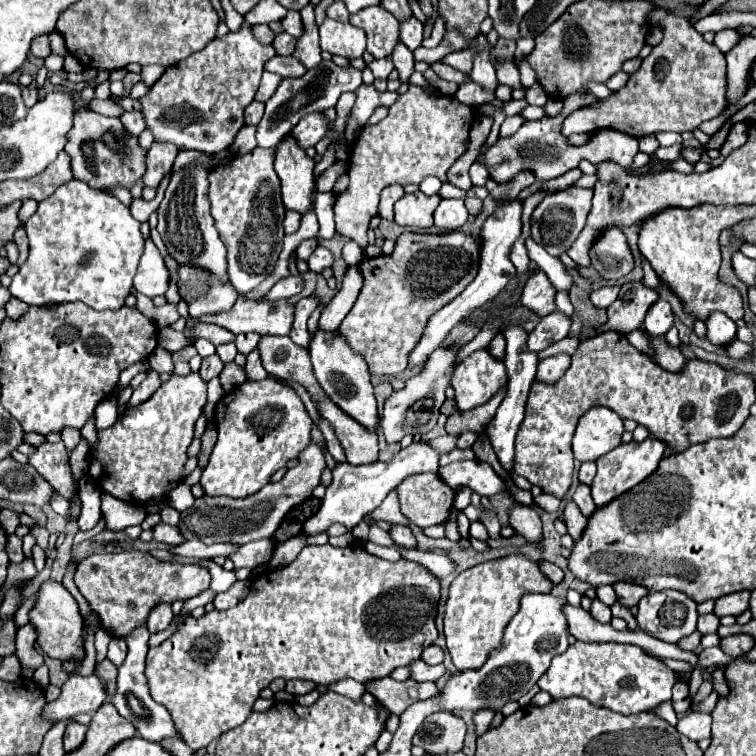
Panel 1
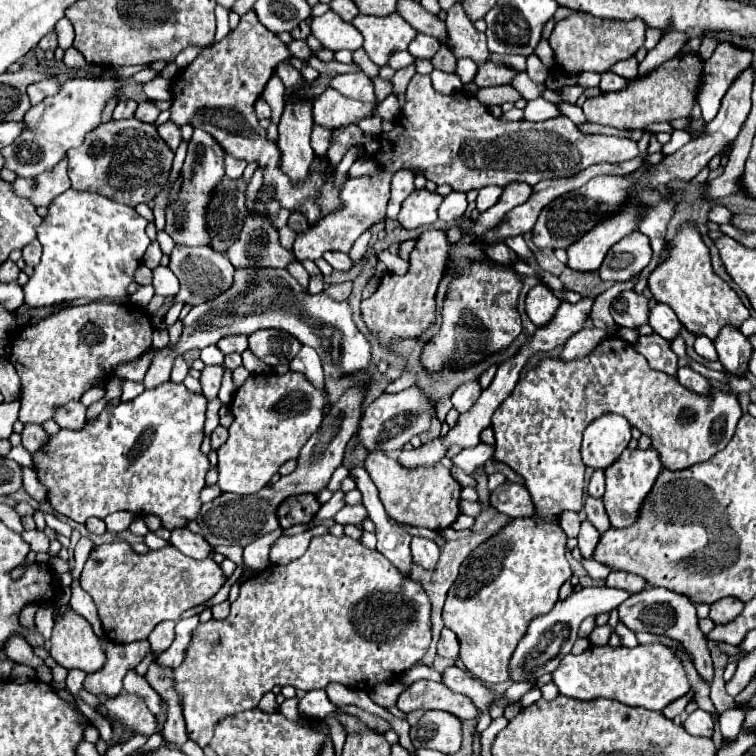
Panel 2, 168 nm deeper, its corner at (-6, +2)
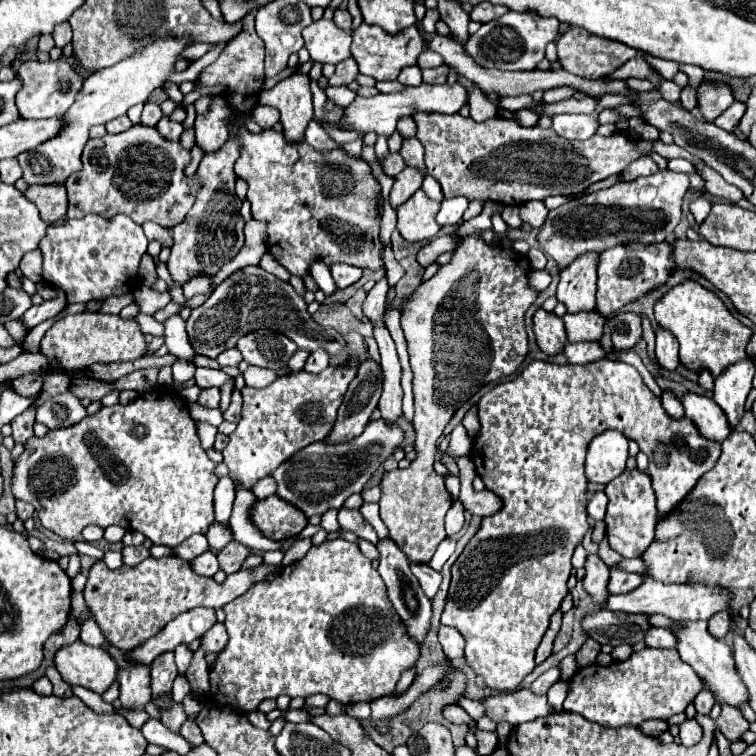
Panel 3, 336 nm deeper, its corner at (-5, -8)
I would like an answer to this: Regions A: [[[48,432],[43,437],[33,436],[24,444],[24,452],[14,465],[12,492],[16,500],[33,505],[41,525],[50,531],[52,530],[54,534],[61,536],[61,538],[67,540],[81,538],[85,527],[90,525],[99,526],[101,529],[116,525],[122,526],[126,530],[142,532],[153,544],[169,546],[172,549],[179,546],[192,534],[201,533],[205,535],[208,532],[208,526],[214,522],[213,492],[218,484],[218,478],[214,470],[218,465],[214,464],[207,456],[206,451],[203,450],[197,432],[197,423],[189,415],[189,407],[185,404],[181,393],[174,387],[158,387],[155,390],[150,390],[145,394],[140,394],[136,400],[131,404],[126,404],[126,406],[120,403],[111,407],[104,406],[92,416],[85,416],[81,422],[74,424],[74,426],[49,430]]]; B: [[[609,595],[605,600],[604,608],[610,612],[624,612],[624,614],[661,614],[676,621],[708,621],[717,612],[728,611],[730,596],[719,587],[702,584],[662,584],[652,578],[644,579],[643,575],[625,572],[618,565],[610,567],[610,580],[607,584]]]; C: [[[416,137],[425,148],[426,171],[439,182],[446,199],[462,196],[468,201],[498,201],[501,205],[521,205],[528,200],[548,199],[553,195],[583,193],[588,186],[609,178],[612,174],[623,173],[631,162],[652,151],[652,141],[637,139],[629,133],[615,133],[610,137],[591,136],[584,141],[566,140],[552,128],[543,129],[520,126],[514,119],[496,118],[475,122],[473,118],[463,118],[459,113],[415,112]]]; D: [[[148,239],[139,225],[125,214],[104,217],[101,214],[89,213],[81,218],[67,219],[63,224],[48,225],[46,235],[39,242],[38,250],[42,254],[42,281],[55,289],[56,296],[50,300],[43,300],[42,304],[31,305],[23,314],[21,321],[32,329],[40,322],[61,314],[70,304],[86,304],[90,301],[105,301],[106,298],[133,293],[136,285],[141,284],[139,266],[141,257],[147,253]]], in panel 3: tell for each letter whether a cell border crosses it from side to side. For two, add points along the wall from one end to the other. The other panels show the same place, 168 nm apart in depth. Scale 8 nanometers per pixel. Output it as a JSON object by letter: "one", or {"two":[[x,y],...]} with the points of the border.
{"A":"one","B":{"two":[[644,581],[630,591],[609,595]]},"C":"one","D":"one"}

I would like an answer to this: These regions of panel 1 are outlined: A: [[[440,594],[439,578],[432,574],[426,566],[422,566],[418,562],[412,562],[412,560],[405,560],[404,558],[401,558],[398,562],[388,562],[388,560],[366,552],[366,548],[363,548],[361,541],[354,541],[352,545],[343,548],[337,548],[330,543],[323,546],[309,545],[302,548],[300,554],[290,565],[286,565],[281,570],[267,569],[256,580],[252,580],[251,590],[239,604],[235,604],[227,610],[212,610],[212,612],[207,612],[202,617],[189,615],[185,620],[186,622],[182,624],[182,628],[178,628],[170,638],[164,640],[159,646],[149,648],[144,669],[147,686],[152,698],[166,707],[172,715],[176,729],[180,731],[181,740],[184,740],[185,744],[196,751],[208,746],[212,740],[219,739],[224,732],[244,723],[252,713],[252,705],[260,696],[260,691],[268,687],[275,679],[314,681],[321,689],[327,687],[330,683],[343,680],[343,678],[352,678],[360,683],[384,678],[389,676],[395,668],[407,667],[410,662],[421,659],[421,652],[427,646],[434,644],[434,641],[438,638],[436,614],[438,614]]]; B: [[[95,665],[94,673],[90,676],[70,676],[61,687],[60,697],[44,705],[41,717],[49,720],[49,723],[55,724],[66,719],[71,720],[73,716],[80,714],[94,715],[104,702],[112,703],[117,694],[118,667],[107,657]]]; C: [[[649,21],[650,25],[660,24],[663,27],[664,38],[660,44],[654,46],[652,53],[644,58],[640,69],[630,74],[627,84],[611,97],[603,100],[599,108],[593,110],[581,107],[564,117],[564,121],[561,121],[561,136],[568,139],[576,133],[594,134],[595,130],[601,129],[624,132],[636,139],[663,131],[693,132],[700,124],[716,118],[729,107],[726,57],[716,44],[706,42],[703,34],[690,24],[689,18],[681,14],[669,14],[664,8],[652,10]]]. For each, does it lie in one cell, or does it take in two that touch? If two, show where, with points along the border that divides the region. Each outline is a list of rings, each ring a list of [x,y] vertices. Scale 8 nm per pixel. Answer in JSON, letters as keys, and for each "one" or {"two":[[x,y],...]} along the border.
{"A":"one","B":{"two":[[93,674],[103,687],[107,700]]},"C":"one"}

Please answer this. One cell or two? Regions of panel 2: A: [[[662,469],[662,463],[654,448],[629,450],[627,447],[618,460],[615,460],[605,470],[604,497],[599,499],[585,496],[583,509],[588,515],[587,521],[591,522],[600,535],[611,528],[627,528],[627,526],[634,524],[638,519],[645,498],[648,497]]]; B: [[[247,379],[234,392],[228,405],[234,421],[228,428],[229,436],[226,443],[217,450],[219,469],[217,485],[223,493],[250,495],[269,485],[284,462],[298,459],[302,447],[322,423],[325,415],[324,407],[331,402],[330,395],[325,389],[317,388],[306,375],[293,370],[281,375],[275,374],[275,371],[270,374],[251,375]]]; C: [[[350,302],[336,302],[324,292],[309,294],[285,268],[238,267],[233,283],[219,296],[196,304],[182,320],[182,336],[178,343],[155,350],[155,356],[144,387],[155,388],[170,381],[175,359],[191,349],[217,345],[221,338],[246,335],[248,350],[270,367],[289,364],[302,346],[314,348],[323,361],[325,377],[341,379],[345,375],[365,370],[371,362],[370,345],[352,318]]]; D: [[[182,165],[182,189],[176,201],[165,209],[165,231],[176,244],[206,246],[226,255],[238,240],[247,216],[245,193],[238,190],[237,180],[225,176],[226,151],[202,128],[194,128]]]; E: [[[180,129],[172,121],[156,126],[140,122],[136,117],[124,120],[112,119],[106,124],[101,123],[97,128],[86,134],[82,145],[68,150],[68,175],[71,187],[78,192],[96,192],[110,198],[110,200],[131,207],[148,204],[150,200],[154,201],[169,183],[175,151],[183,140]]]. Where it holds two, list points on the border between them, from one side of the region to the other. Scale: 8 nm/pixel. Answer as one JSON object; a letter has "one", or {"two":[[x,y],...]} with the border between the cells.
{"A":{"two":[[601,499],[606,513],[611,527]]},"B":"one","C":{"two":[[247,337],[260,328],[275,327],[288,331],[302,345]]},"D":{"two":[[224,176],[210,191],[205,206],[205,227],[209,244]]},"E":{"two":[[157,126],[157,134],[174,151]]}}

